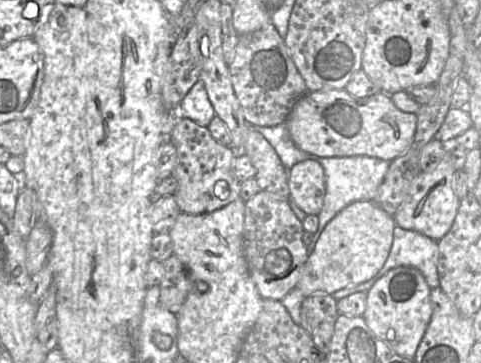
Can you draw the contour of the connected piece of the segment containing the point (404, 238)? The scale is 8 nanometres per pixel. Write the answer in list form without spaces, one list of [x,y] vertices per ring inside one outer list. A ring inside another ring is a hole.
[[[396,226],[390,253],[377,275],[364,283],[343,288],[331,295],[339,300],[356,292],[367,292],[379,278],[391,269],[400,266],[418,269],[431,289],[440,288],[437,271],[438,258],[438,241],[419,232]]]

